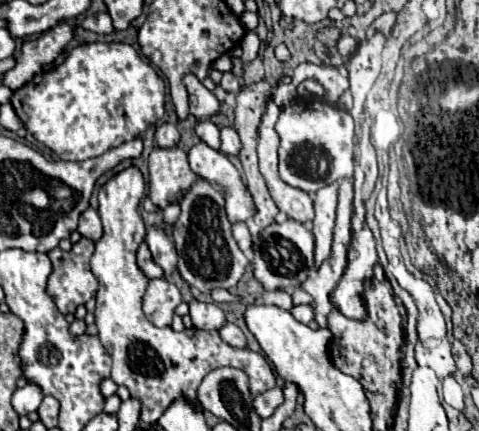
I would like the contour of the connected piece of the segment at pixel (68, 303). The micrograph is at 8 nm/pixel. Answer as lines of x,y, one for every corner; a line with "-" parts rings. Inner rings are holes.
82,237
78,243
72,245
70,251
62,251
60,247
48,251
48,257
52,261
52,273
48,277
46,293
54,299
58,311
62,315
74,313
78,305
86,305
86,301
92,299
98,289
98,281
90,271
90,257
92,257
92,241

